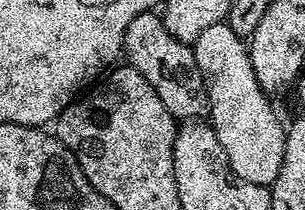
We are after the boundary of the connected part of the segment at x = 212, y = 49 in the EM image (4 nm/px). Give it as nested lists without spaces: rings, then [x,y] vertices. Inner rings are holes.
[[[220,23],[213,27],[205,27],[203,35],[193,42],[193,48],[197,67],[203,76],[203,87],[207,91],[209,121],[219,134],[219,142],[229,159],[229,167],[238,177],[245,179],[245,183],[270,187],[281,169],[287,135],[284,122],[279,122],[279,117],[271,106],[272,98],[257,83],[257,75],[253,75],[248,42],[238,37],[226,23]]]

